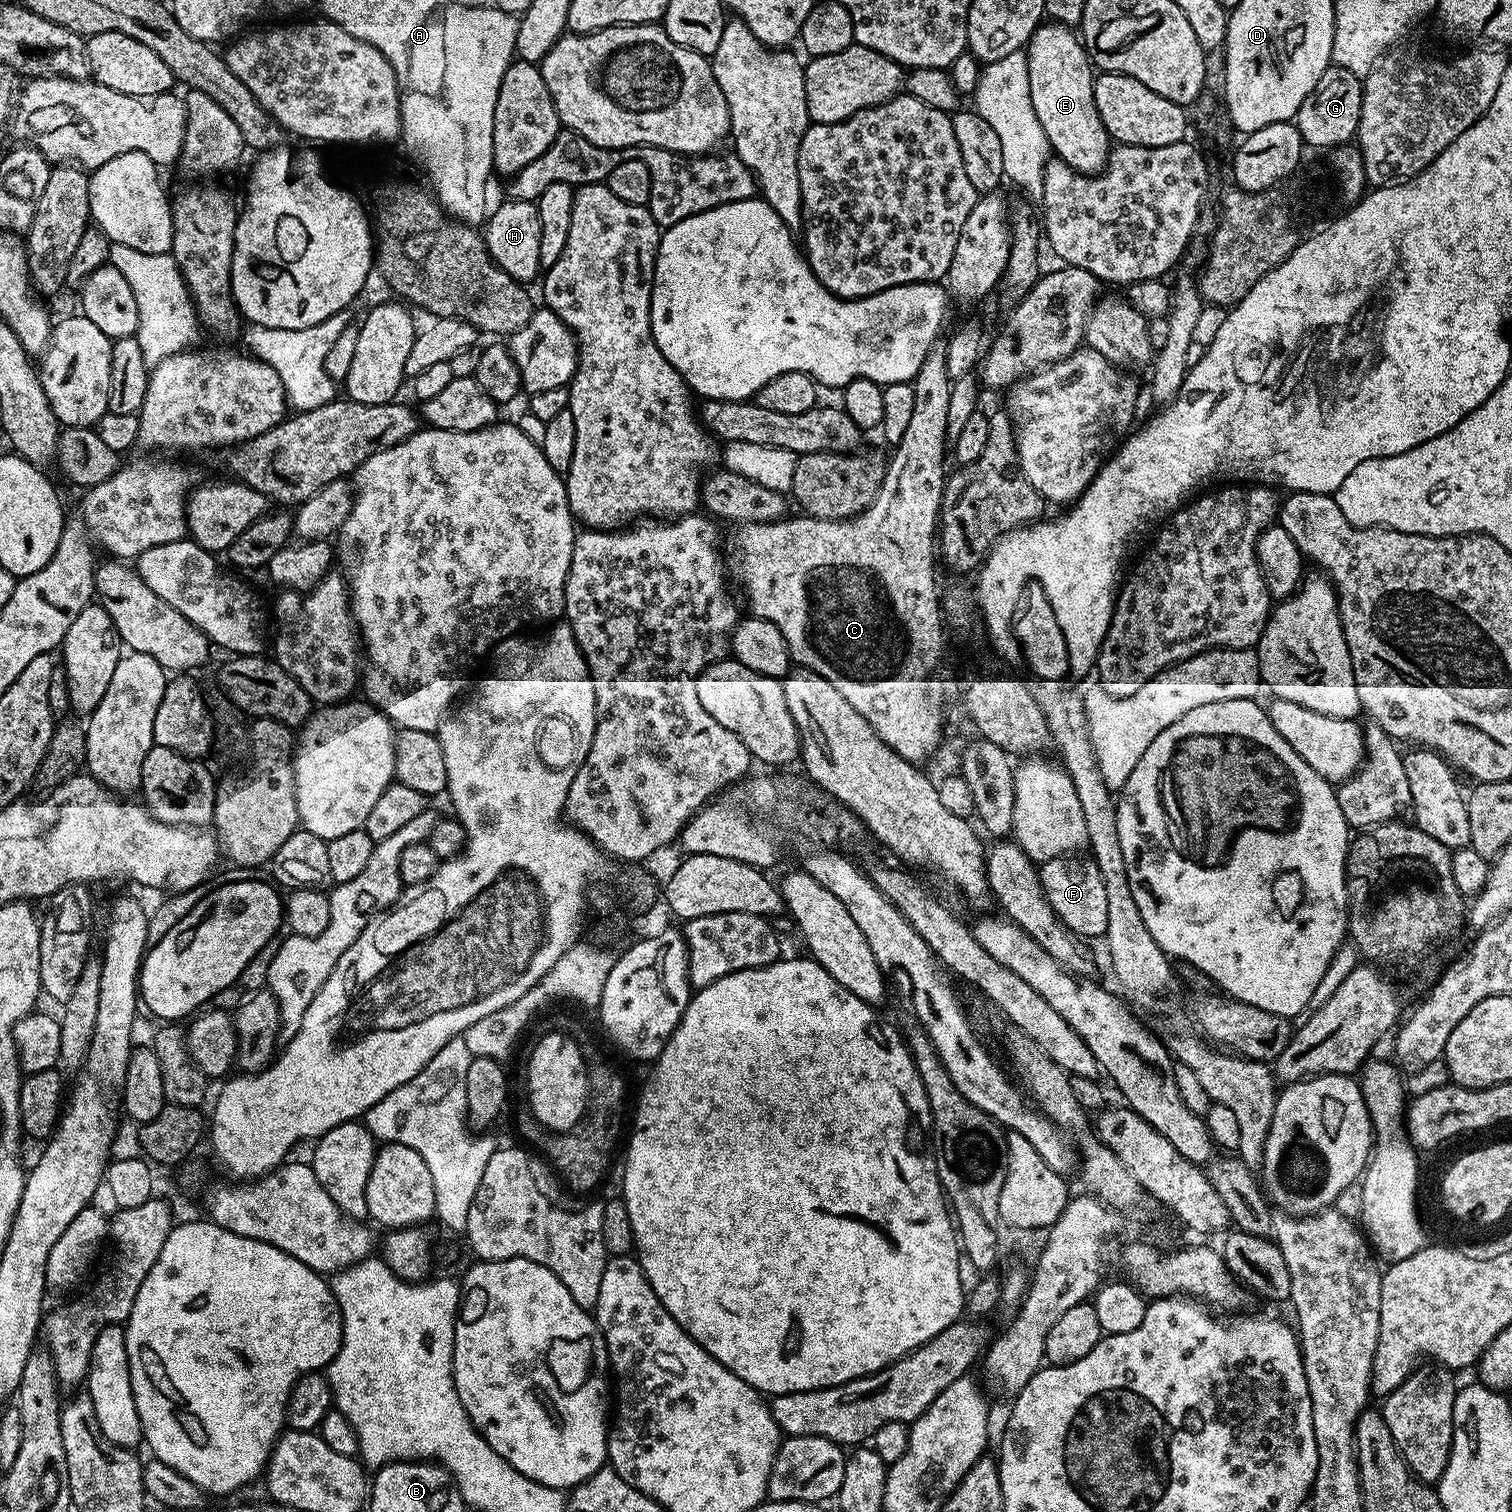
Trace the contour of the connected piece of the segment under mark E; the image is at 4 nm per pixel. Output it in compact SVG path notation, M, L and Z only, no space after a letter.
M1044 22L1029 38L1026 55L1030 70L1030 102L1034 102L1034 114L1038 114L1042 130L1046 130L1049 149L1076 172L1103 172L1108 162L1110 137L1106 126L1102 126L1102 118L1094 102L1094 65L1088 59L1088 51L1084 49L1081 37L1071 27L1059 22Z

